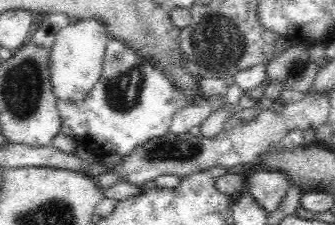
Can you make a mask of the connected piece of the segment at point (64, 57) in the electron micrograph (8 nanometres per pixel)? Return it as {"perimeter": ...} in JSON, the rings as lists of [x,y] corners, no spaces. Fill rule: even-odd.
{"perimeter":[[[85,18],[77,24],[69,24],[57,34],[55,44],[51,46],[49,74],[51,74],[53,90],[59,100],[65,98],[71,102],[81,102],[89,94],[89,90],[93,90],[93,86],[103,74],[105,52],[111,40],[113,40],[111,28],[97,18]]]}

